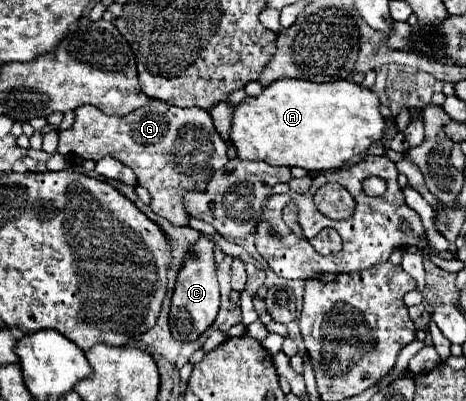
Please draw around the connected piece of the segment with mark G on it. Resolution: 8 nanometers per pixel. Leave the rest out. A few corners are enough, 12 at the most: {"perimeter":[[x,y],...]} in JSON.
{"perimeter":[[150,100],[120,118],[88,104],[58,152],[112,156],[152,212],[182,202],[228,162],[210,112]]}

